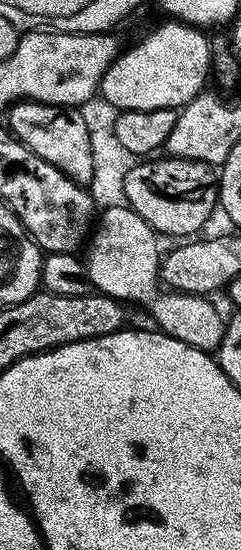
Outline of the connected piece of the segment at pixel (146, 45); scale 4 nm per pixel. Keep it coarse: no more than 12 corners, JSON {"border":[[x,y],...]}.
{"border":[[169,19],[125,47],[99,95],[174,108],[210,76],[201,29]]}

